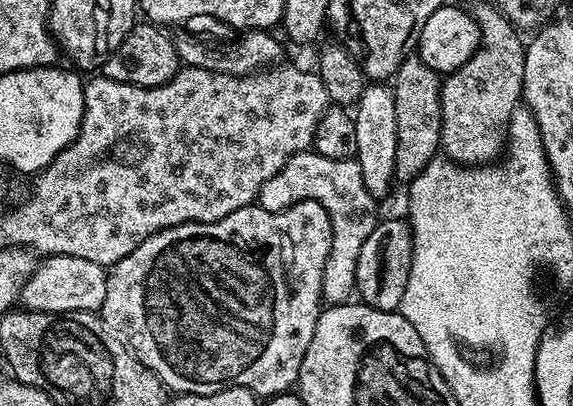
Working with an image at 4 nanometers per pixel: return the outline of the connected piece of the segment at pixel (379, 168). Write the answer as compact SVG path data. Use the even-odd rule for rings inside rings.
M367 84L360 96L357 106L353 107L352 117L356 124L356 152L354 158L360 168L360 176L364 180L364 188L375 200L382 197L390 190L390 185L395 185L394 161L396 160L396 100L393 99L391 87L386 84Z

